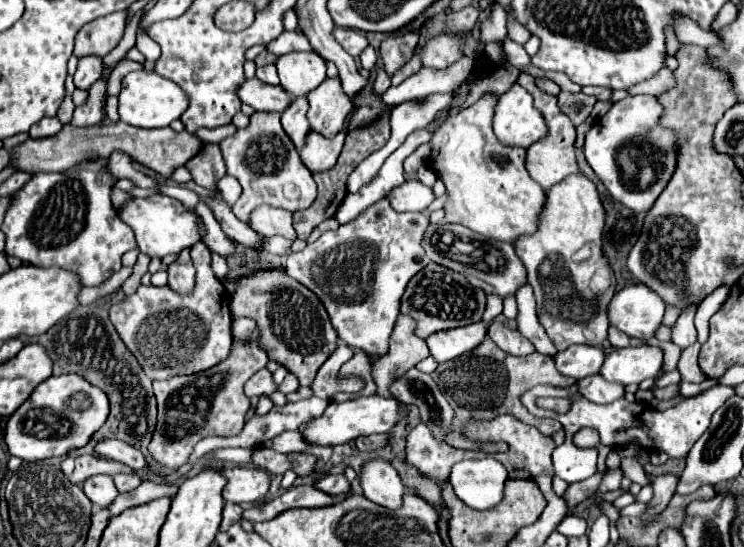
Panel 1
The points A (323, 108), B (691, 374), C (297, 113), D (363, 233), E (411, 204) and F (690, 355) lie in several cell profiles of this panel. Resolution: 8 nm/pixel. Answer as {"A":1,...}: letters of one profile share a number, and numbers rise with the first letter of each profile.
{"A":1,"B":2,"C":3,"D":4,"E":5,"F":2}

